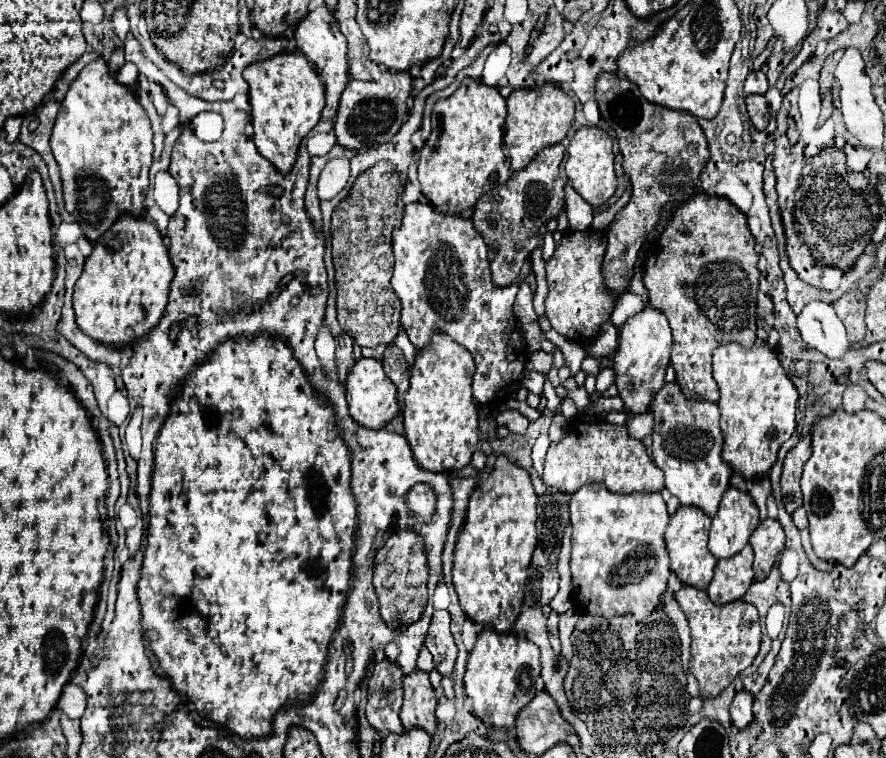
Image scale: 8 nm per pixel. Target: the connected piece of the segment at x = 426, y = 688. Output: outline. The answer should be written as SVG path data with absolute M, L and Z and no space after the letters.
M416 669L404 677L404 703L400 709L400 719L404 729L422 727L428 733L436 729L436 693L428 679L428 673Z

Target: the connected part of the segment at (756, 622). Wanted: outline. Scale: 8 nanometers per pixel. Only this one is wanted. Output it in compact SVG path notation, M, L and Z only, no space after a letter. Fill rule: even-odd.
M682 585L674 593L678 605L686 613L692 631L692 661L690 673L698 681L702 697L718 697L740 671L744 671L760 649L760 619L758 609L746 601L732 601L728 605L714 605L706 591L692 585Z

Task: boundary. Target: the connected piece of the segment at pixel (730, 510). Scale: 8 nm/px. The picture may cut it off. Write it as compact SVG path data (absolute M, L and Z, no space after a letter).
M730 487L722 501L718 513L712 517L708 549L716 559L726 559L742 551L748 543L750 533L760 525L758 507L750 493Z

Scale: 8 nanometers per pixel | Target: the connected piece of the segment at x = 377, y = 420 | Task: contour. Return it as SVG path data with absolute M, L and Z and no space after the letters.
M358 359L346 377L346 401L350 407L350 415L356 423L368 429L384 427L398 413L398 397L396 387L384 373L380 359Z

